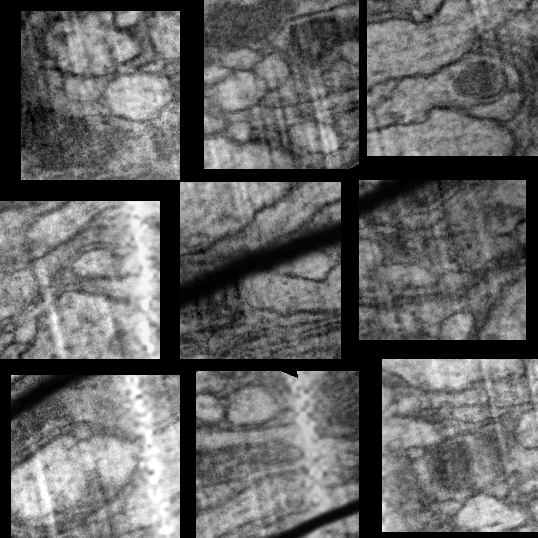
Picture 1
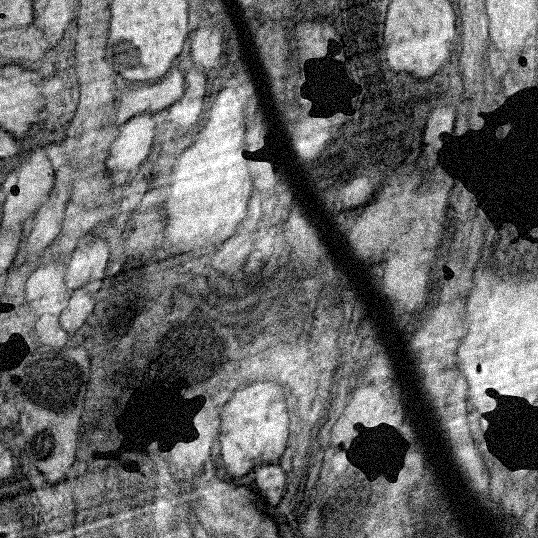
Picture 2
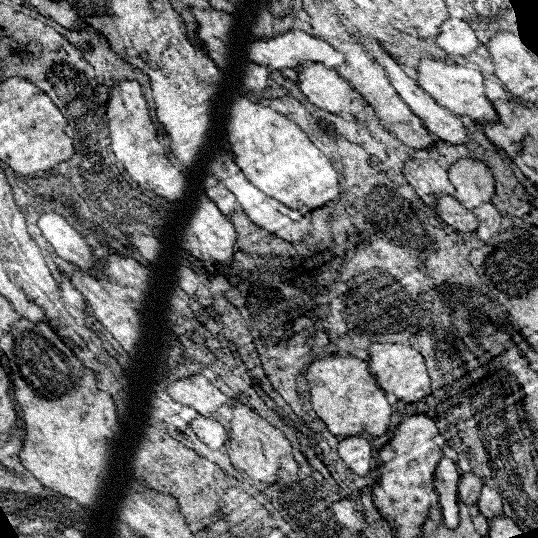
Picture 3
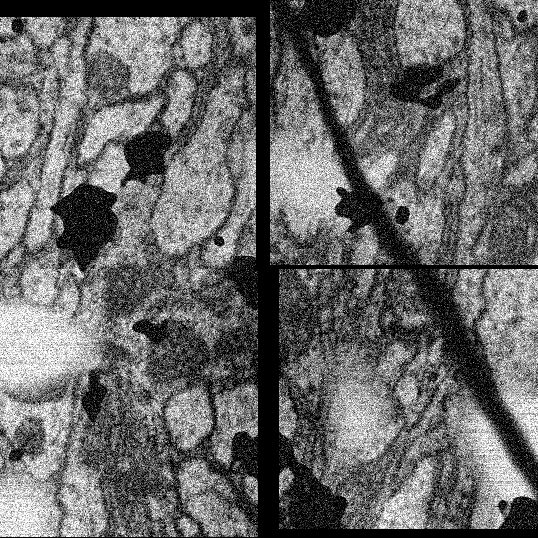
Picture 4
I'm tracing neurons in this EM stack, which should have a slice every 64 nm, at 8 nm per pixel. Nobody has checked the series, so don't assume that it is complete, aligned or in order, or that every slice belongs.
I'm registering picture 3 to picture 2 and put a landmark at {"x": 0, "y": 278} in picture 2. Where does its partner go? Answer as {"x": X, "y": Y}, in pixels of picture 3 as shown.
{"x": 513, "y": 153}

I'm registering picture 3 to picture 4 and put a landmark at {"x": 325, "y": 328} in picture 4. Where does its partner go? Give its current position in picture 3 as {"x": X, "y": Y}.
{"x": 244, "y": 341}

